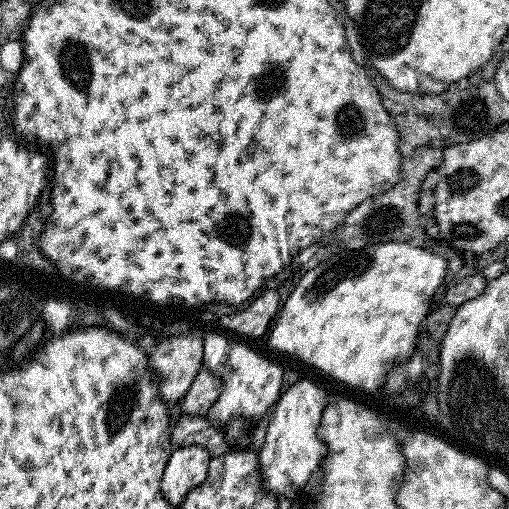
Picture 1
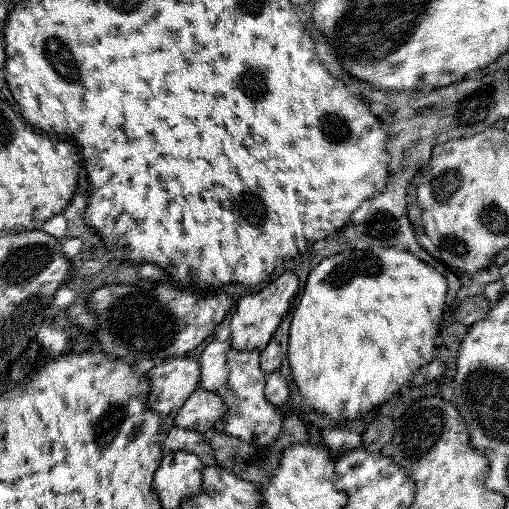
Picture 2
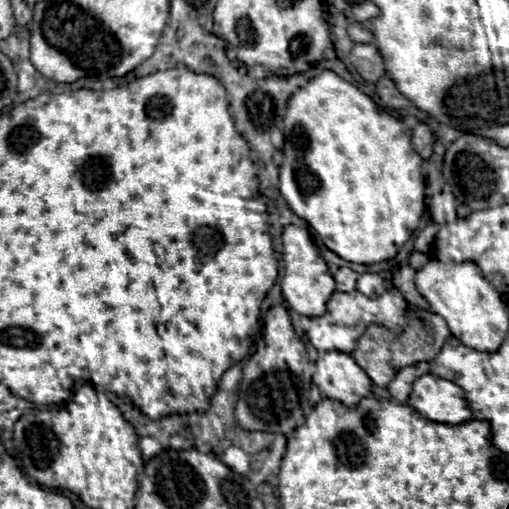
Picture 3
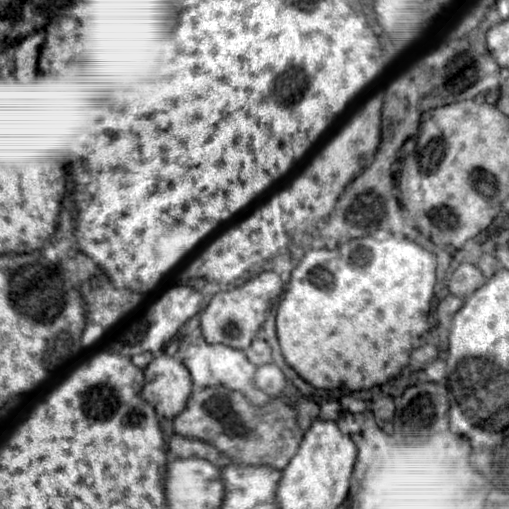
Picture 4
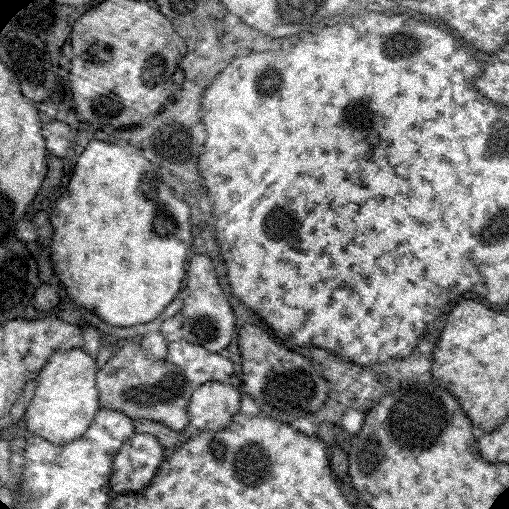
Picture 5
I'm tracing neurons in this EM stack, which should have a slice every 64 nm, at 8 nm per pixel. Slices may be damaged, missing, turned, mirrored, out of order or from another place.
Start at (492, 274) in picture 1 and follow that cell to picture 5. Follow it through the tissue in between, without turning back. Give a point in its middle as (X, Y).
(47, 111)

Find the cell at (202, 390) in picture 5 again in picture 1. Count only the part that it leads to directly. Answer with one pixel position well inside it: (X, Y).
(181, 361)

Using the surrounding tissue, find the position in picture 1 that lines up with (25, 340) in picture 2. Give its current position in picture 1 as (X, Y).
(33, 315)

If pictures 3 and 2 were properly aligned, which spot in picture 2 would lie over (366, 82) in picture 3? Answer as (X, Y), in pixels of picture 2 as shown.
(454, 313)

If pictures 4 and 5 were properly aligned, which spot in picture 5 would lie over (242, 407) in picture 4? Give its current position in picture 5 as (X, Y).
(156, 378)

